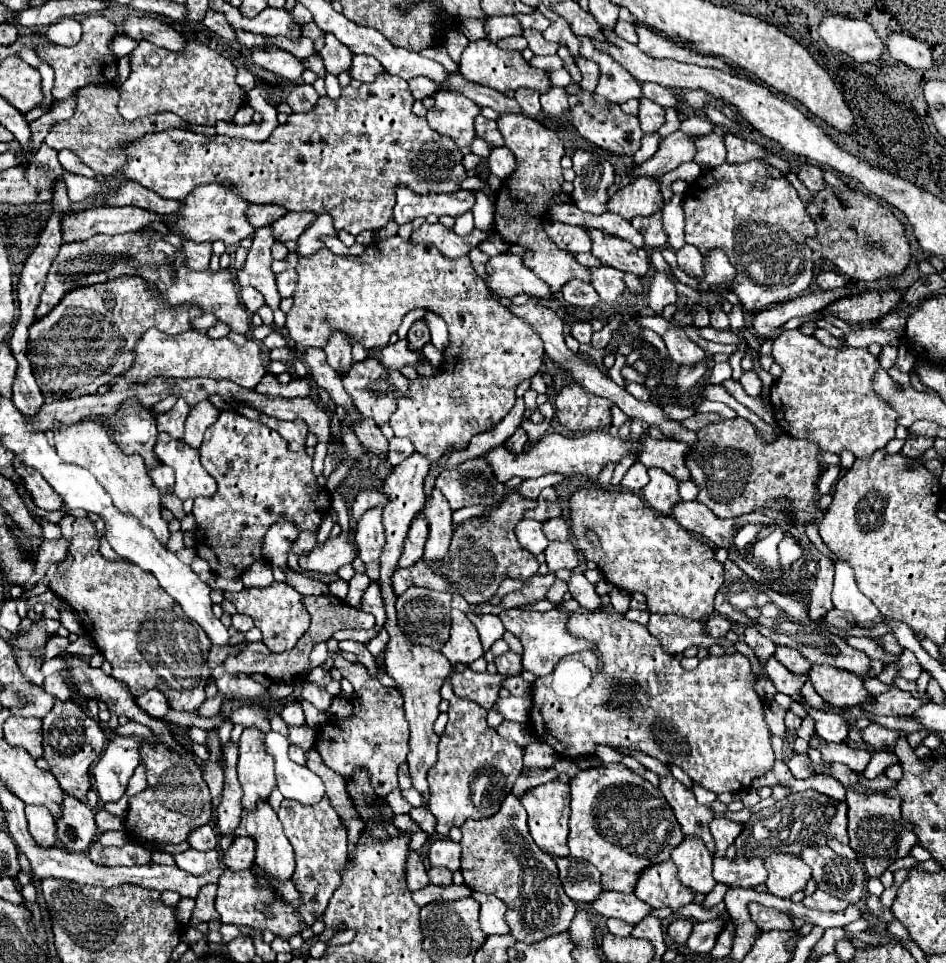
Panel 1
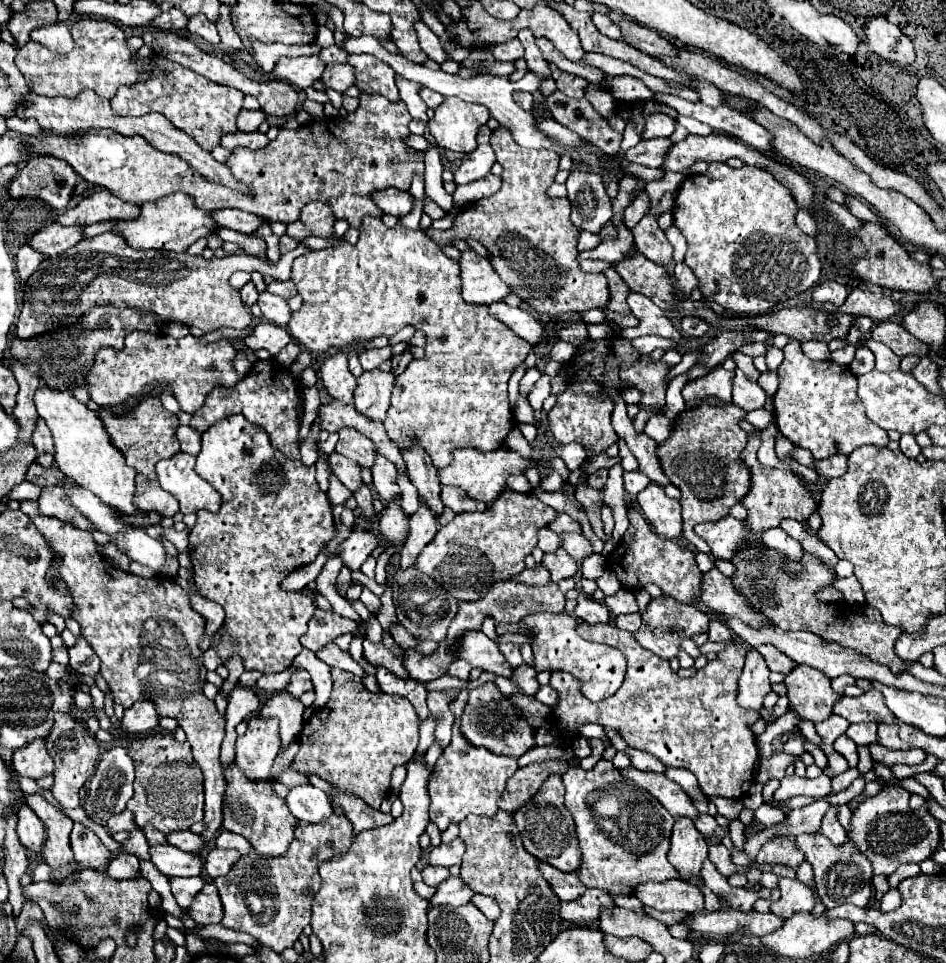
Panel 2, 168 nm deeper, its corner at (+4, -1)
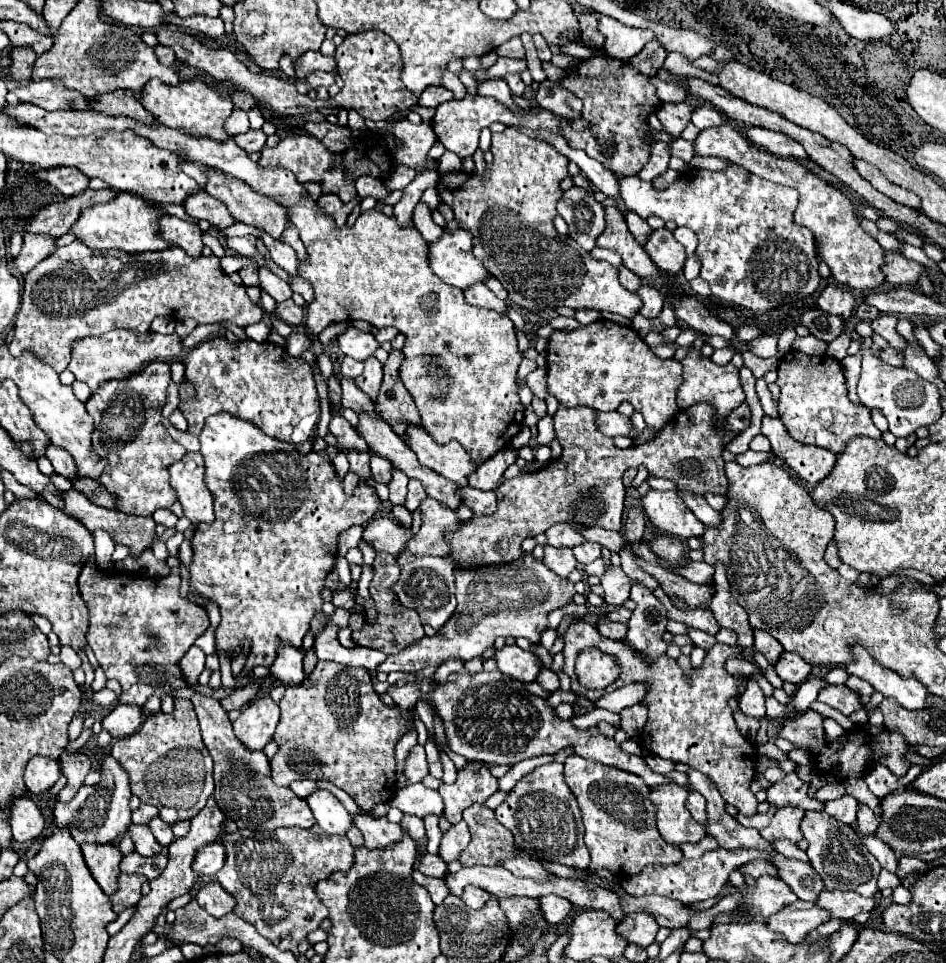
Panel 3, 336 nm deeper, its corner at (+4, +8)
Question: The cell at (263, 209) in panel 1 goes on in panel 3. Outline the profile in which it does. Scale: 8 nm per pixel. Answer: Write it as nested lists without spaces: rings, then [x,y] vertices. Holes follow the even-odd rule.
[[[205,190],[189,196],[185,200],[183,208],[189,216],[199,218],[199,220],[207,220],[207,222],[211,222],[213,226],[219,226],[219,228],[227,228],[227,226],[233,226],[237,222],[229,214],[227,206],[221,200],[209,196]]]

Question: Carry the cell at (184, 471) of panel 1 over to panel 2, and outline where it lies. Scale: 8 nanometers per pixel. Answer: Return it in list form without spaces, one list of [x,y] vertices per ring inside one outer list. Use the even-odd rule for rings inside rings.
[[[177,453],[173,459],[157,463],[155,469],[161,487],[179,501],[183,515],[197,513],[201,509],[213,513],[219,511],[221,495],[195,473],[193,455]]]

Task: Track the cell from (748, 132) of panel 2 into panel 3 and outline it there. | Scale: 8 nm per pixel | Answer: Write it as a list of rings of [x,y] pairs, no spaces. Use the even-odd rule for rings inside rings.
[[[743,126],[743,132],[749,138],[749,142],[753,142],[755,146],[763,146],[763,150],[769,150],[777,156],[807,158],[803,146],[781,132],[771,132],[771,130],[765,130],[759,126]]]

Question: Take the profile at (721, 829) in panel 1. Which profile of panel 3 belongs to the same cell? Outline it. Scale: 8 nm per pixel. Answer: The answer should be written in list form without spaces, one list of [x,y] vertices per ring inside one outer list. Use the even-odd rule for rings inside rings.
[[[697,792],[689,794],[689,798],[687,798],[687,810],[695,818],[695,822],[699,822],[703,826],[705,826],[705,806],[707,806],[707,802],[705,802],[705,798],[701,794],[697,794]]]

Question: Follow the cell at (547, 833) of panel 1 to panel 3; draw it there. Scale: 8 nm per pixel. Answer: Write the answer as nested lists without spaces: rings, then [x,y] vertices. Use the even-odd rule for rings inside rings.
[[[551,762],[523,776],[509,792],[507,800],[495,810],[497,820],[511,830],[517,846],[531,858],[559,862],[571,868],[589,866],[589,850],[583,842],[583,822],[575,796],[563,780],[563,764]]]

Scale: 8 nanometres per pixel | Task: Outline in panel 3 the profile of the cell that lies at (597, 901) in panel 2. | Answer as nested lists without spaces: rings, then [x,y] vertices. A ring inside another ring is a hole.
[[[549,894],[549,896],[541,896],[541,910],[545,914],[545,920],[549,924],[559,924],[563,922],[571,912],[573,912],[573,904],[567,898],[561,898],[557,894]]]

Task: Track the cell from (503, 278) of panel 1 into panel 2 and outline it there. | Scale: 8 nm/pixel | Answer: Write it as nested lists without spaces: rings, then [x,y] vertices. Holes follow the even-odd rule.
[[[473,249],[461,253],[459,267],[461,267],[461,297],[467,303],[489,305],[509,295],[509,287],[505,287],[501,277],[493,271],[489,259],[477,255]]]

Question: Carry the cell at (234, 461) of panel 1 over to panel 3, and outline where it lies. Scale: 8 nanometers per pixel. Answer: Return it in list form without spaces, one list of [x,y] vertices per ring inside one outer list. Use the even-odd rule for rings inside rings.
[[[221,412],[221,414],[209,416],[205,426],[203,426],[203,430],[201,430],[201,434],[199,434],[199,440],[201,440],[201,454],[203,454],[203,460],[205,460],[205,484],[213,492],[213,498],[215,498],[215,520],[211,524],[203,524],[203,522],[197,524],[195,536],[191,538],[191,546],[193,546],[193,564],[191,564],[191,570],[189,570],[191,572],[191,586],[201,596],[211,598],[211,600],[215,600],[219,604],[221,624],[215,630],[217,646],[233,660],[243,652],[245,642],[251,642],[251,650],[249,650],[249,654],[245,658],[243,670],[251,672],[251,668],[255,668],[255,666],[267,666],[269,668],[273,664],[273,658],[277,658],[277,646],[281,642],[289,642],[291,646],[297,646],[297,648],[301,646],[301,640],[309,630],[311,618],[321,610],[323,598],[319,596],[319,590],[323,588],[325,576],[333,568],[331,558],[335,558],[335,554],[337,554],[337,536],[339,536],[339,532],[347,530],[353,524],[365,526],[373,518],[373,514],[381,508],[381,502],[379,502],[379,496],[377,496],[377,492],[375,492],[375,488],[371,484],[359,484],[355,488],[353,496],[345,496],[343,494],[343,484],[339,482],[331,460],[323,460],[317,452],[301,454],[301,452],[295,450],[293,444],[285,444],[285,442],[281,442],[277,438],[269,438],[263,430],[257,430],[257,426],[251,426],[251,422],[245,422],[243,418],[237,418],[233,414]]]

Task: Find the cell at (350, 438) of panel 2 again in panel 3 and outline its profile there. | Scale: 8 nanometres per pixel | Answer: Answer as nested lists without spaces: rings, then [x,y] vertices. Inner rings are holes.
[[[371,452],[371,476],[379,482],[391,480],[391,462],[387,458],[381,458],[377,452]]]

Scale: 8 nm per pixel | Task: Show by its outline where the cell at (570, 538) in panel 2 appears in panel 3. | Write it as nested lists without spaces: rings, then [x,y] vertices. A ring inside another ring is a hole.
[[[587,540],[581,546],[573,546],[573,554],[575,554],[579,564],[589,564],[601,556],[601,544]]]

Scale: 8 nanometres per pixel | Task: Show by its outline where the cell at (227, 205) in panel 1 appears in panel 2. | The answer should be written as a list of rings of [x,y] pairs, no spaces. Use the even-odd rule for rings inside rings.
[[[171,193],[157,201],[147,201],[141,205],[139,217],[129,221],[115,221],[113,233],[121,235],[133,249],[169,249],[175,253],[185,253],[197,239],[213,235],[217,225],[209,211],[201,211],[193,205],[193,199],[185,193]]]

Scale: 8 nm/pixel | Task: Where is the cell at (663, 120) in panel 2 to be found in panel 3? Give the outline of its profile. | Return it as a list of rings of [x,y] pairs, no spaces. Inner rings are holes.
[[[685,102],[679,104],[661,104],[661,108],[657,110],[657,118],[661,120],[665,132],[669,132],[671,136],[679,136],[685,126],[689,124],[693,108]]]

